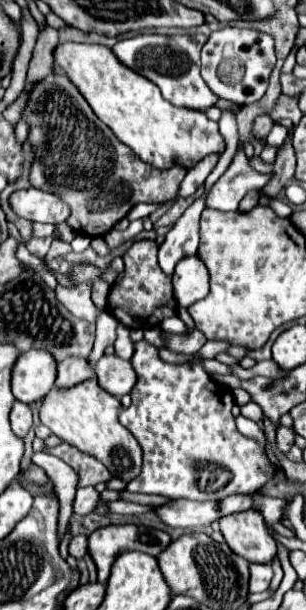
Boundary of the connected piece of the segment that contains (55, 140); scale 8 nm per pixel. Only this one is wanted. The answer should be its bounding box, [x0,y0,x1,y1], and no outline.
[22,75,186,237]

